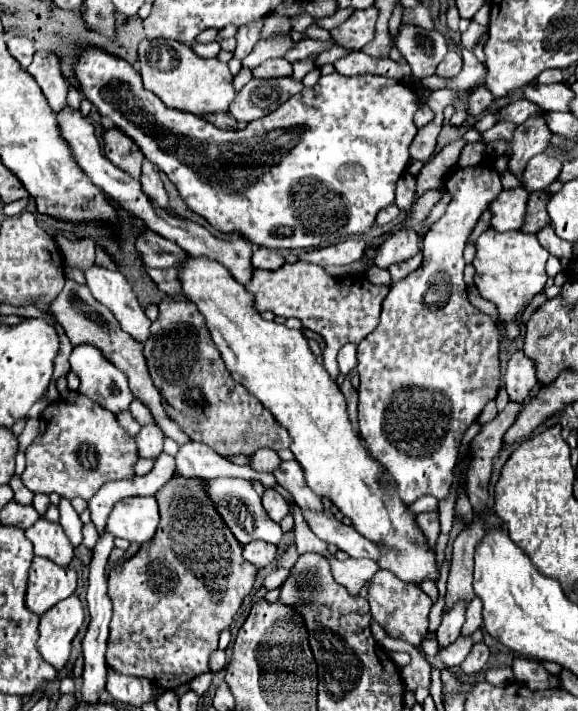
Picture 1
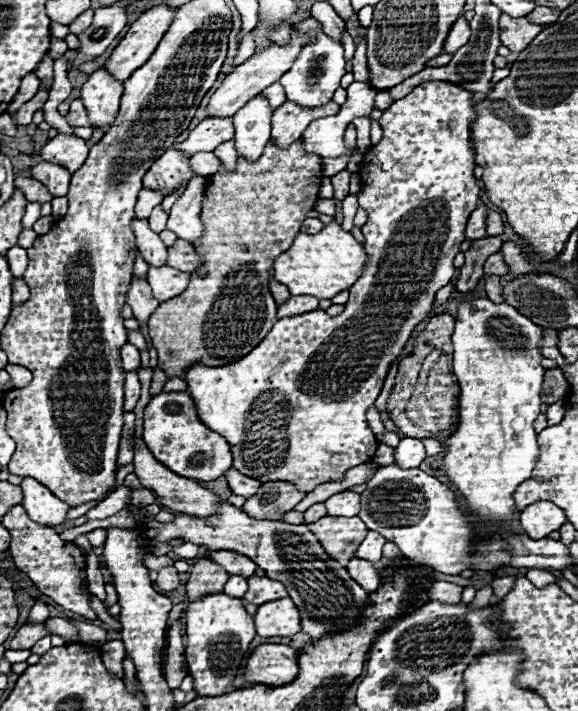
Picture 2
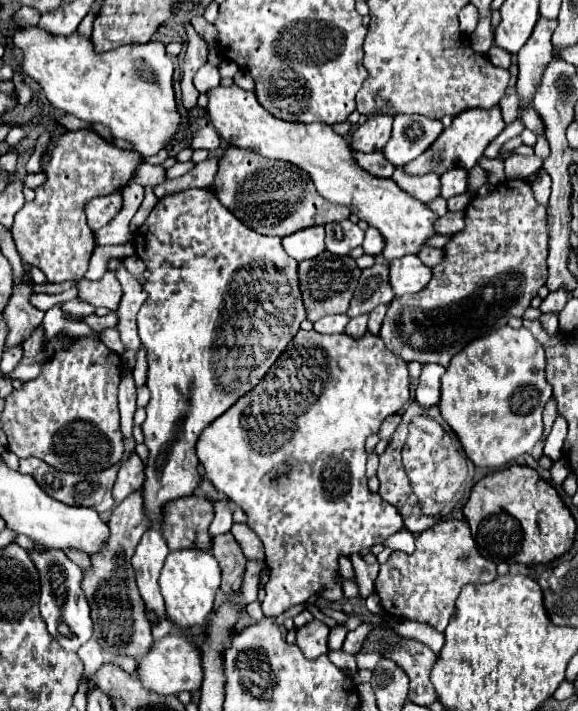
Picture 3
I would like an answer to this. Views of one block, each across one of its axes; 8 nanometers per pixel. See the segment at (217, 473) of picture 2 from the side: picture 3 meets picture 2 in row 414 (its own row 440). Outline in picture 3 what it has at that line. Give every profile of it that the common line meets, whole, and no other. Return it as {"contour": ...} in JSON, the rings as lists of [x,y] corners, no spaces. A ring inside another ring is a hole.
{"contour":[[[182,190],[176,194],[168,194],[164,198],[160,198],[154,206],[154,210],[150,212],[150,216],[146,218],[146,222],[136,230],[134,234],[134,244],[136,240],[144,242],[144,252],[136,252],[136,256],[146,264],[146,268],[150,270],[150,278],[144,284],[146,292],[150,294],[146,304],[140,308],[138,312],[138,336],[140,342],[144,344],[146,352],[148,352],[148,382],[146,386],[150,388],[152,396],[150,402],[146,406],[146,420],[142,424],[144,430],[144,444],[150,450],[148,462],[146,462],[146,480],[142,486],[142,500],[144,500],[144,510],[146,516],[150,518],[150,522],[154,526],[160,524],[162,512],[164,512],[164,504],[182,498],[182,496],[190,496],[196,494],[200,488],[200,480],[202,474],[198,472],[198,458],[196,458],[196,442],[198,436],[202,434],[202,430],[214,422],[218,416],[222,416],[230,406],[234,406],[234,402],[238,402],[240,396],[248,394],[262,378],[264,374],[270,370],[270,366],[276,362],[276,358],[284,352],[284,348],[292,342],[292,338],[296,336],[296,332],[300,330],[300,322],[306,318],[306,310],[302,304],[302,296],[300,296],[300,288],[298,288],[298,262],[294,262],[294,258],[288,258],[280,238],[274,236],[262,236],[250,228],[246,228],[232,212],[228,212],[218,198],[214,196],[212,190]]]}

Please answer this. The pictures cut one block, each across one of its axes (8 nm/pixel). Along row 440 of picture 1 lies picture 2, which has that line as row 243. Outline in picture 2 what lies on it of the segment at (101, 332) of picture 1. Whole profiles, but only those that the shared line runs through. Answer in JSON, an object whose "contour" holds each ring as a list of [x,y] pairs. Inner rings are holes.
{"contour":[[[176,240],[174,246],[168,248],[168,266],[178,268],[182,272],[194,272],[204,264],[204,260],[196,254],[194,246],[186,244],[184,240]]]}

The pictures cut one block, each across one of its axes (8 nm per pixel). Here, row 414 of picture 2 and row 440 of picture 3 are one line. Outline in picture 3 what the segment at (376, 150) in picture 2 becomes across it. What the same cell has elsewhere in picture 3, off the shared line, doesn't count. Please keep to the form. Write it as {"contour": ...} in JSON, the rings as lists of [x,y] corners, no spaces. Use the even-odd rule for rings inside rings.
{"contour":[[[300,330],[298,336],[306,336],[306,338],[294,338],[286,350],[282,352],[280,360],[276,362],[276,366],[272,366],[268,370],[268,374],[262,378],[262,382],[248,392],[246,396],[242,396],[226,414],[222,414],[218,420],[214,420],[202,434],[198,440],[198,460],[206,472],[206,478],[212,482],[212,486],[224,494],[230,502],[234,502],[236,506],[240,506],[246,512],[246,524],[260,536],[264,550],[266,550],[266,566],[270,568],[270,580],[266,584],[266,598],[262,602],[262,610],[266,616],[282,616],[290,606],[294,604],[302,604],[306,602],[310,596],[318,594],[320,598],[328,600],[328,602],[338,602],[344,598],[342,594],[342,578],[338,572],[338,558],[340,556],[350,556],[354,552],[360,552],[368,546],[374,544],[384,544],[388,540],[388,536],[396,534],[398,530],[404,528],[402,516],[398,514],[398,510],[394,506],[390,506],[388,502],[384,502],[380,498],[380,494],[374,494],[368,490],[366,484],[366,450],[364,450],[364,442],[370,434],[376,434],[380,430],[380,424],[392,416],[398,414],[406,400],[410,398],[410,376],[406,370],[406,362],[402,362],[402,358],[398,358],[396,354],[392,354],[382,338],[372,336],[372,334],[364,334],[358,342],[352,336],[346,334],[334,334],[334,336],[326,336],[326,334],[318,334],[314,330],[304,332]]]}

